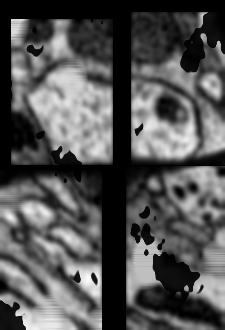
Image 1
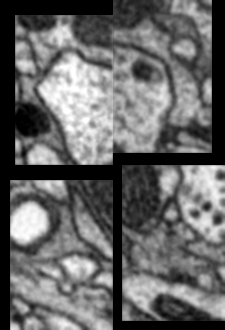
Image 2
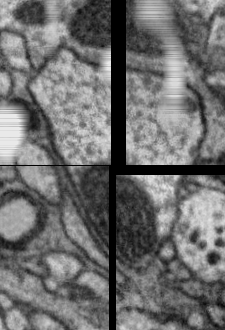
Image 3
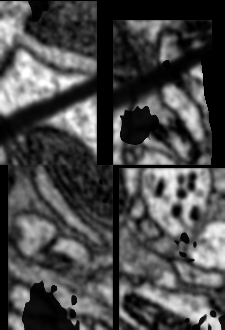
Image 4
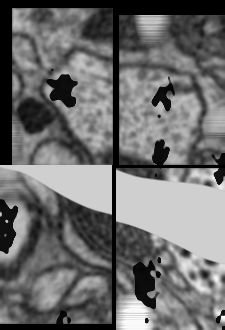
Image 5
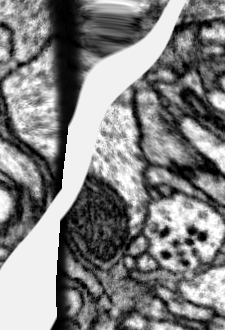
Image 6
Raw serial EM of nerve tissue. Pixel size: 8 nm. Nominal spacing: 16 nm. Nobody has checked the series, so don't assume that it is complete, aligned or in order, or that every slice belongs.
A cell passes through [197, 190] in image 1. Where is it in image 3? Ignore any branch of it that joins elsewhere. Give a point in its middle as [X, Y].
[214, 236]

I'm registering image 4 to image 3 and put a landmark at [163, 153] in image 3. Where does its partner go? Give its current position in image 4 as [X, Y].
[92, 112]

